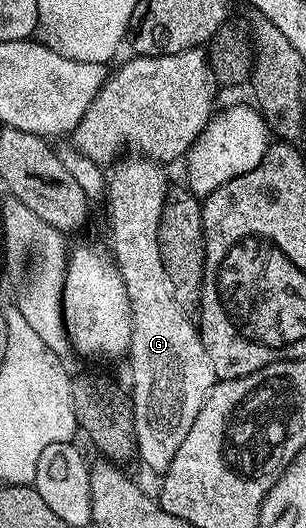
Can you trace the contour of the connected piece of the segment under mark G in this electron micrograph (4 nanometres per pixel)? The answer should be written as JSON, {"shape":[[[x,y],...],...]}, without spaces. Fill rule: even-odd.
{"shape":[[[142,155],[124,156],[114,162],[115,170],[111,178],[106,178],[107,211],[111,215],[111,249],[115,266],[119,268],[121,279],[125,283],[127,298],[131,304],[131,385],[129,396],[135,412],[135,448],[138,460],[143,460],[156,475],[166,473],[177,447],[189,435],[189,427],[197,419],[205,399],[217,380],[213,367],[209,364],[209,355],[205,355],[203,340],[199,338],[196,322],[189,318],[188,310],[182,309],[173,295],[173,283],[169,283],[169,274],[165,263],[161,263],[159,246],[159,224],[161,211],[167,198],[169,182],[163,174],[164,166]]]}

